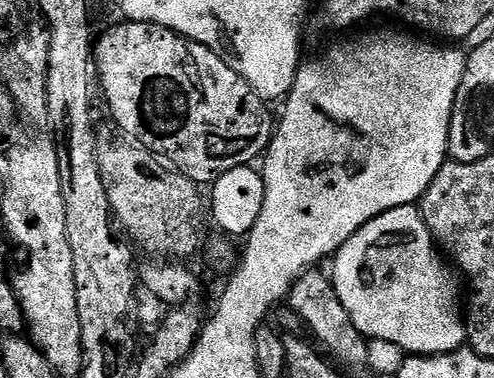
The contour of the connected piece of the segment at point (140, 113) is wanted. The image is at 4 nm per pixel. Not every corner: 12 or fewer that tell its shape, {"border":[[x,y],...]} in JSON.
{"border":[[165,26],[93,44],[112,121],[200,186],[254,165],[268,101]]}

